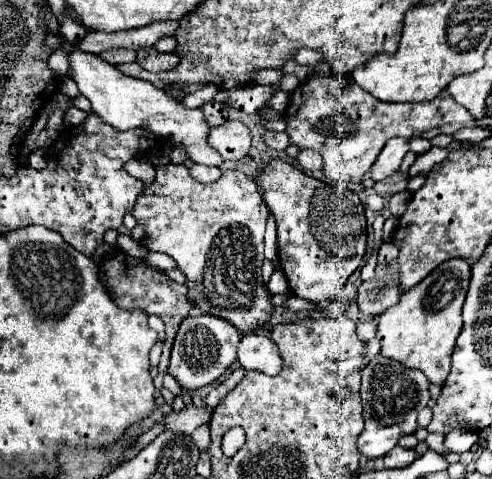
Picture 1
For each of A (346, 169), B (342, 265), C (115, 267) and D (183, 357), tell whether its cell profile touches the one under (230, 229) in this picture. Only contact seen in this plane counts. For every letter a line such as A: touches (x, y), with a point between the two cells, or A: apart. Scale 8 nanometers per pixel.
A: apart
B: touches (259, 188)
C: touches (189, 295)
D: touches (223, 319)

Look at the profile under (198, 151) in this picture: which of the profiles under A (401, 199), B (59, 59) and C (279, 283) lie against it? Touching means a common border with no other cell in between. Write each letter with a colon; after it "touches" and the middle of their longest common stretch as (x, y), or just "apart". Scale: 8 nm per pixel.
A: apart
B: touches (65, 54)
C: apart

